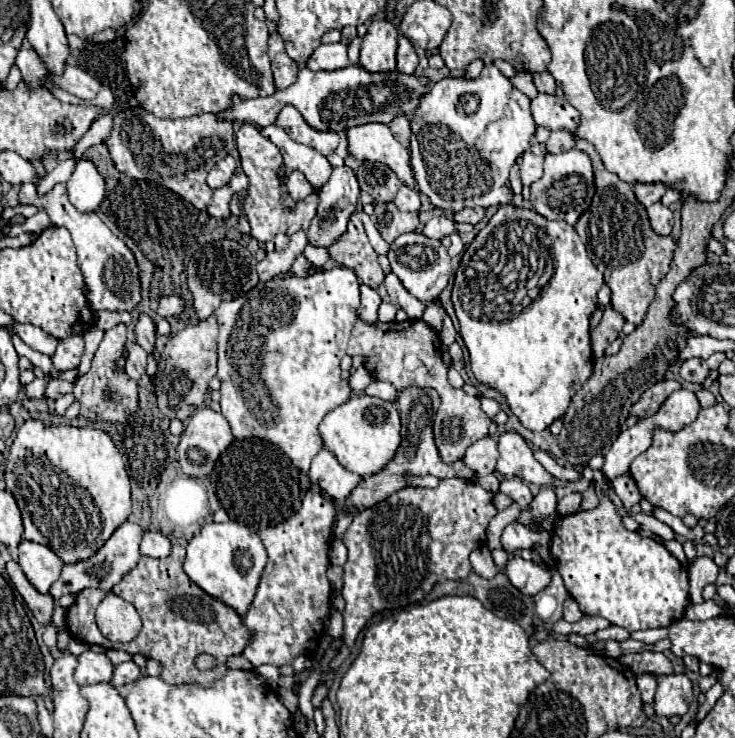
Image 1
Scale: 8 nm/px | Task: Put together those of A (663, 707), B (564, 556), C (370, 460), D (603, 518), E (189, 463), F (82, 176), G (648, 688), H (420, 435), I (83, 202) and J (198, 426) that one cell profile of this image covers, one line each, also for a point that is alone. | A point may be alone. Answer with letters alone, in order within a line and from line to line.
A
B D
C
E J
F I
G
H

